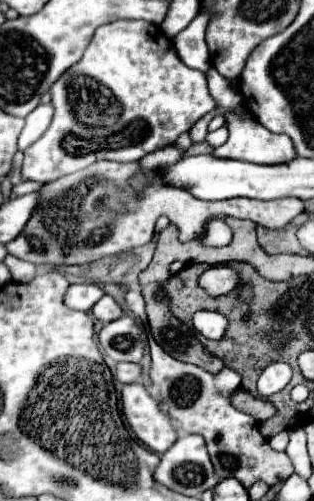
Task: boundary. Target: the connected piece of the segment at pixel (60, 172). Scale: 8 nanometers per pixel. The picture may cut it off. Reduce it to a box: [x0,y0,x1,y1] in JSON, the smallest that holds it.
[22,21,214,185]

